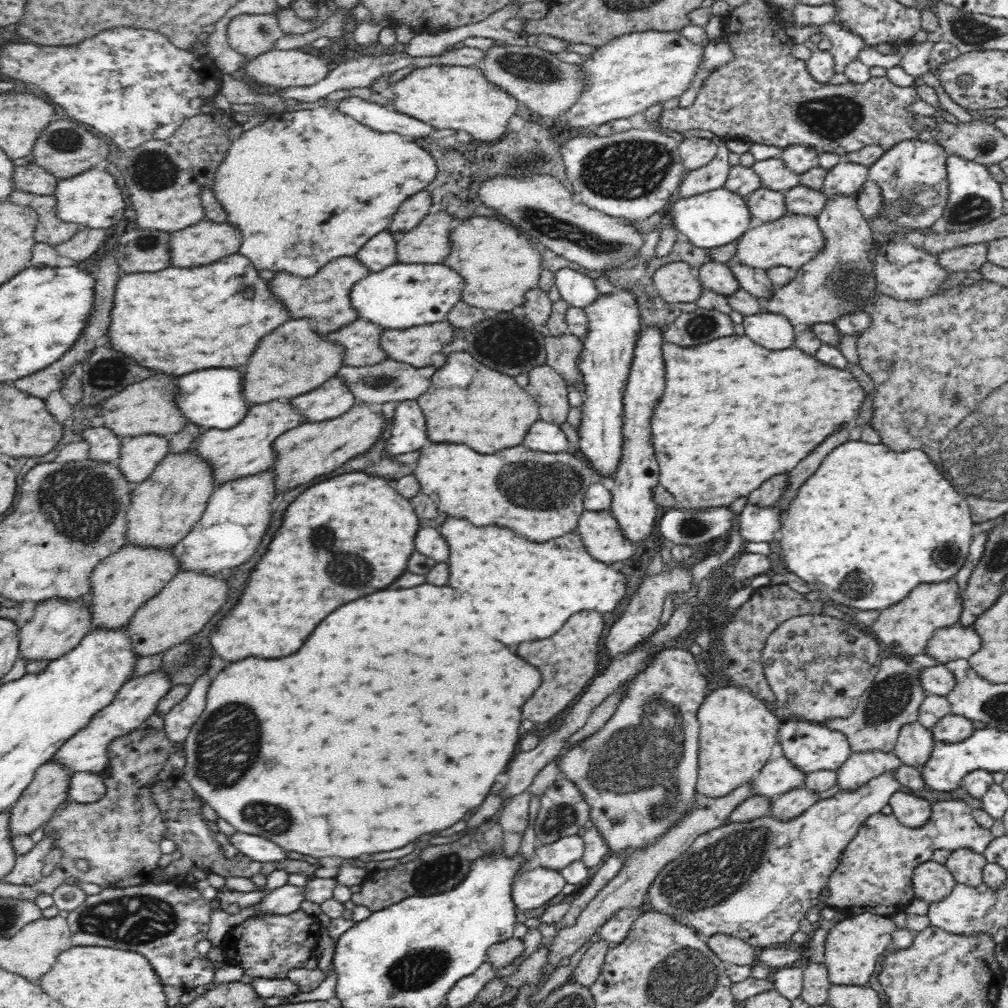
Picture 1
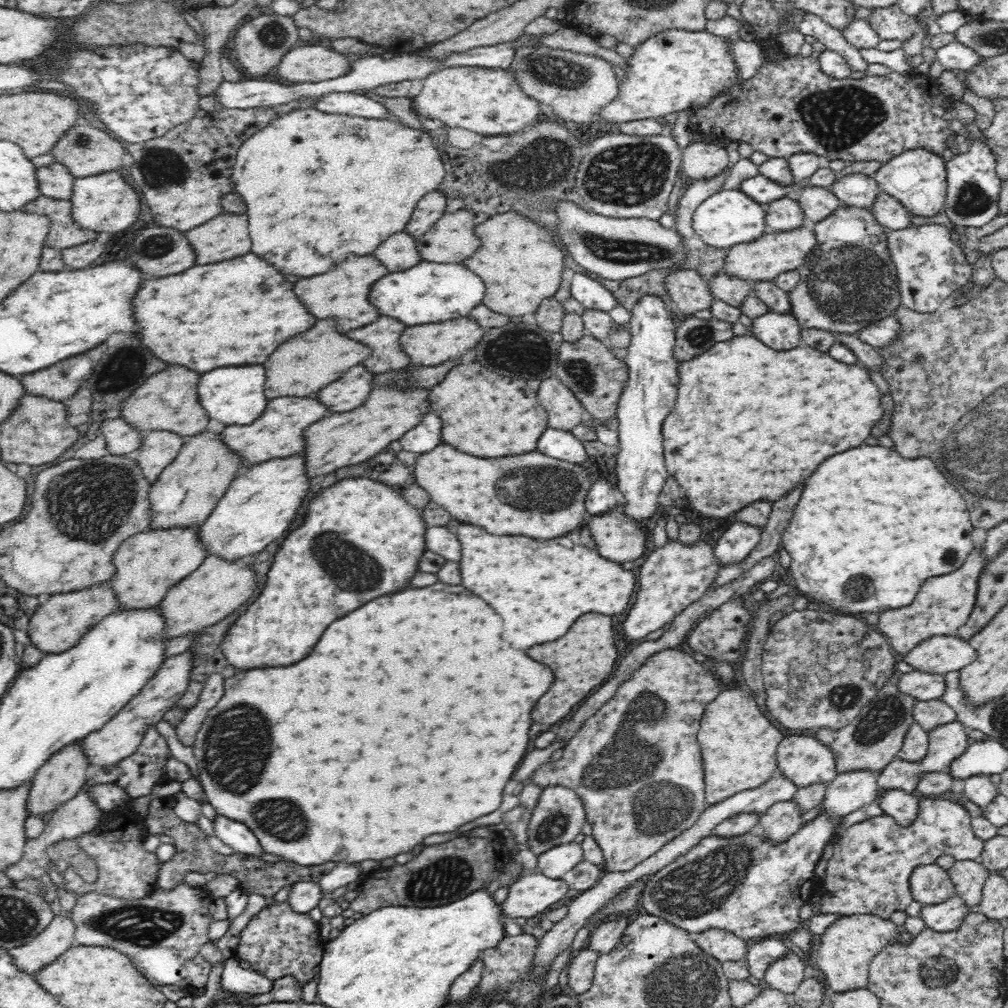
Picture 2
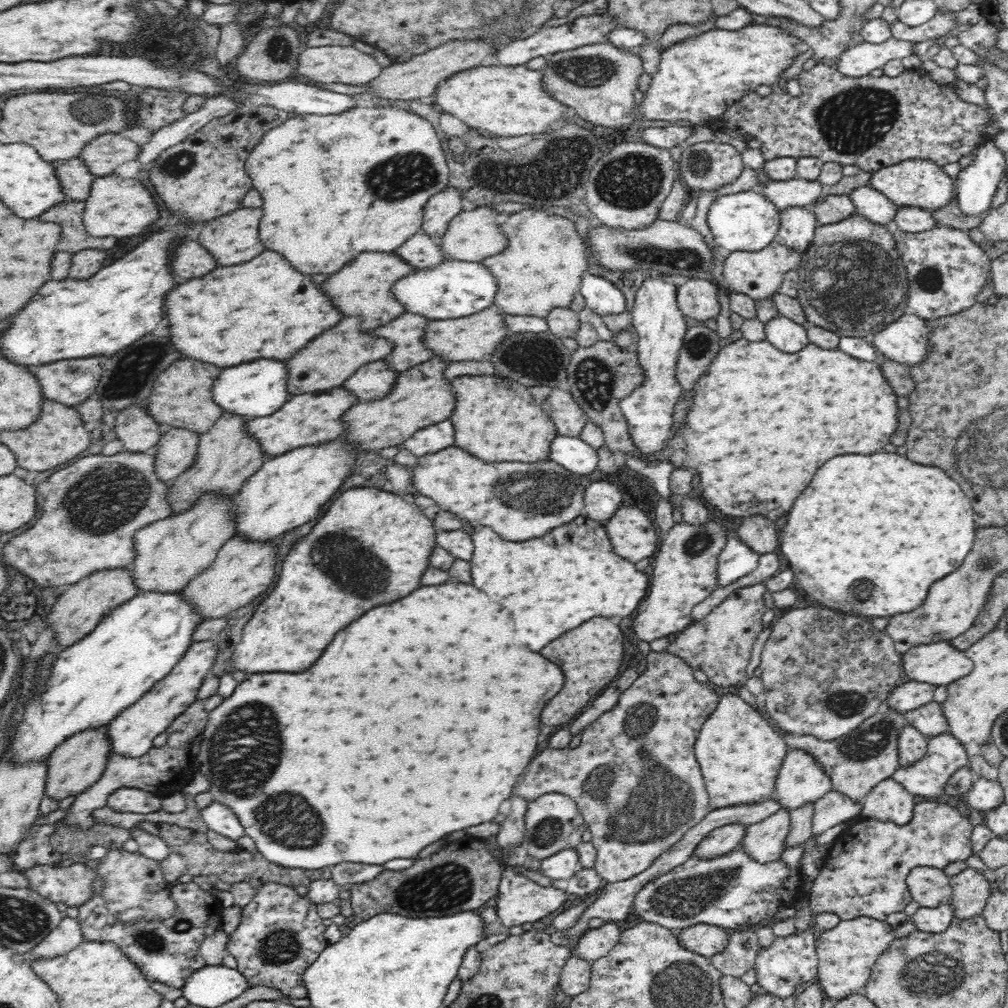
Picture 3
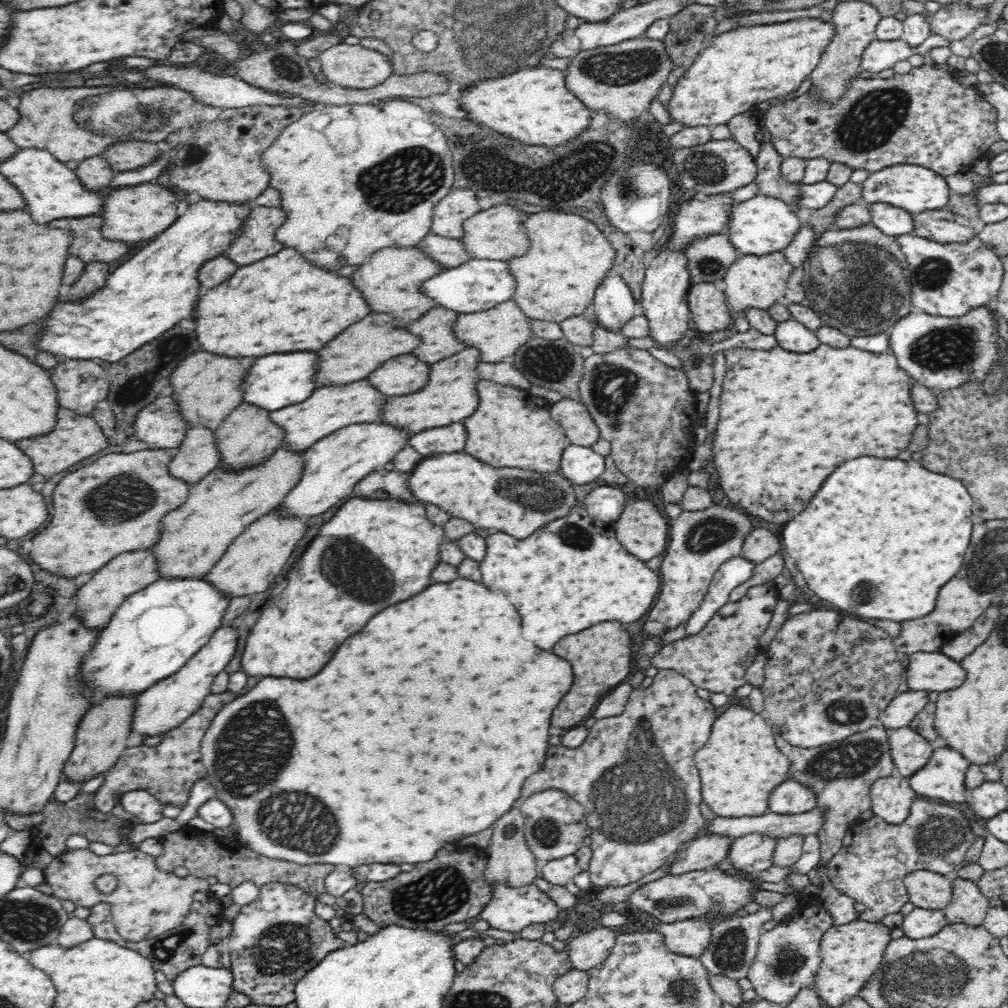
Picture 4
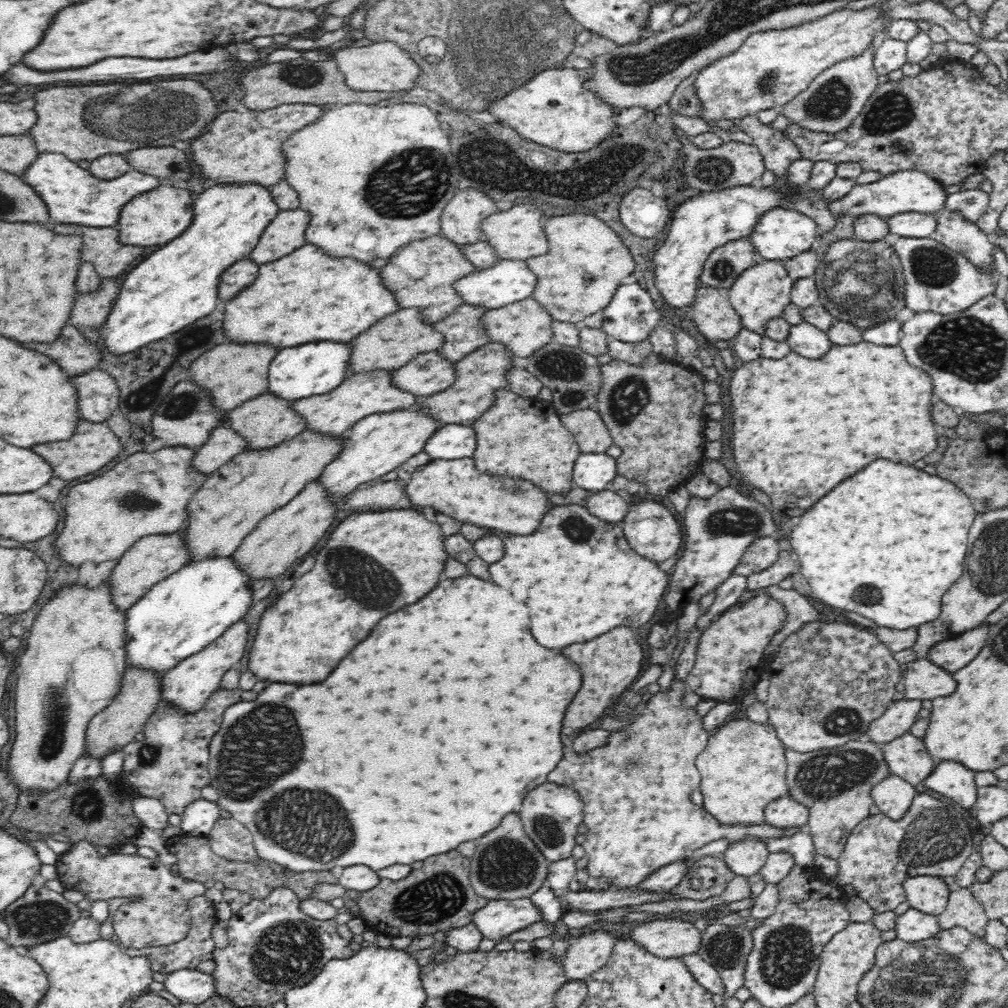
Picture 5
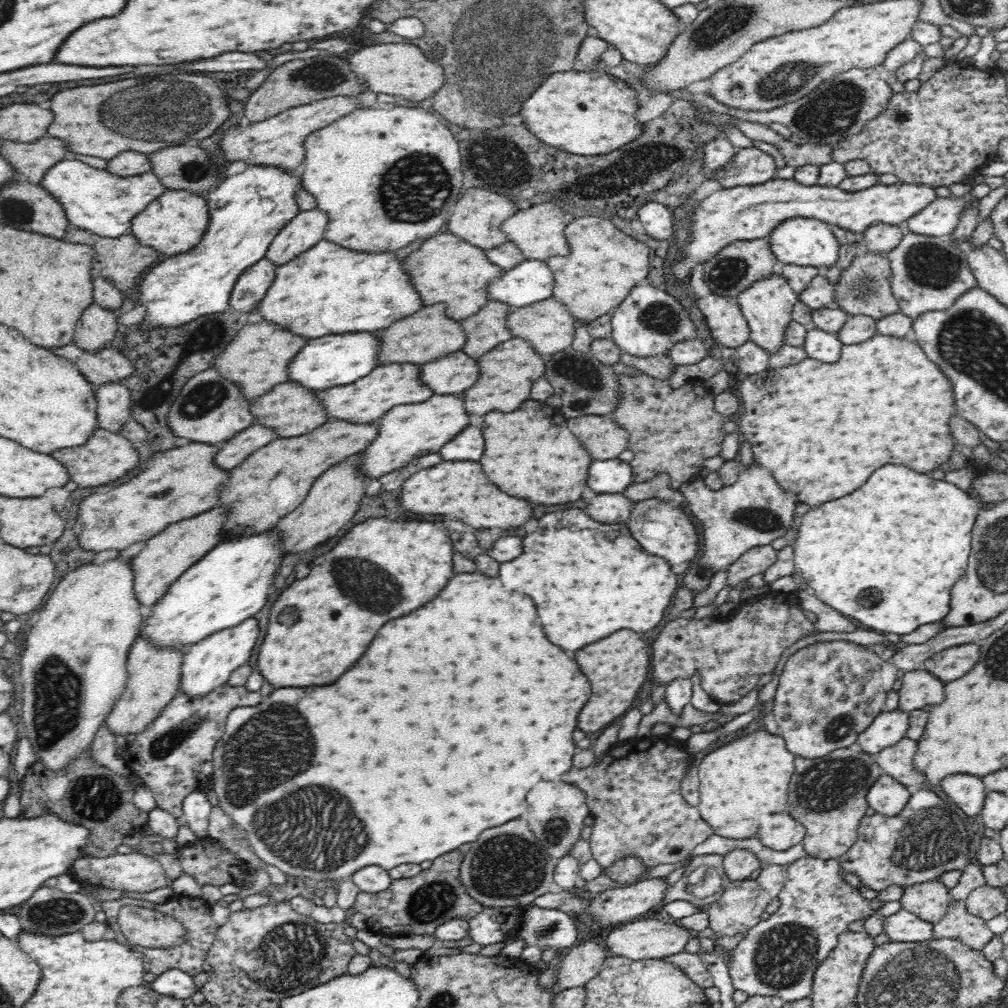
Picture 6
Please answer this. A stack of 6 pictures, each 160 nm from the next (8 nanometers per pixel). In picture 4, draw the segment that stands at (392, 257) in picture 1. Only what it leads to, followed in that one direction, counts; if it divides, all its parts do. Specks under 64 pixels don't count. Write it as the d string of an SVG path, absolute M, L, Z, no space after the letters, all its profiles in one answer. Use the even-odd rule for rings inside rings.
M430 235L421 240L417 246L426 254L429 254L436 262L450 269L472 259L462 240Z

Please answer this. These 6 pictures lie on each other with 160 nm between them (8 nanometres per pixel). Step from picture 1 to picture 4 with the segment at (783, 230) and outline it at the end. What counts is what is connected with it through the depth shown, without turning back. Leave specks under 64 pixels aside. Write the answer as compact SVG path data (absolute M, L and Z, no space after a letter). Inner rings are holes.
M773 252L769 255L754 256L744 255L737 258L723 278L726 289L723 294L730 312L734 316L745 317L745 312L750 309L767 311L768 308L784 301L787 280L793 268L784 258L782 252Z

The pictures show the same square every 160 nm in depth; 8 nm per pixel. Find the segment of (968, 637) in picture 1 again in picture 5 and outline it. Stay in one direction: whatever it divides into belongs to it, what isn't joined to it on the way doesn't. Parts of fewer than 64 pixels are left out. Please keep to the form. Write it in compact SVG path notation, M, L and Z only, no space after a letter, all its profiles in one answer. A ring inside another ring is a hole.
M928 658L906 664L902 676L904 700L918 700L925 704L936 698L950 696L957 686L953 674L935 666Z

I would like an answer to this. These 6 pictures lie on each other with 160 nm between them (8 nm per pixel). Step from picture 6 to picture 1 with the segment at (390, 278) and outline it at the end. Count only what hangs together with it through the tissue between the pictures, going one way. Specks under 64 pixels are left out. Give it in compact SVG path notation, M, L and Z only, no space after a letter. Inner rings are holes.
M239 252L204 266L172 266L158 272L128 273L117 282L112 326L108 330L112 348L132 356L144 368L174 376L204 368L244 366L254 354L258 340L293 318L286 312L283 300L272 294L268 281L260 277L250 259Z

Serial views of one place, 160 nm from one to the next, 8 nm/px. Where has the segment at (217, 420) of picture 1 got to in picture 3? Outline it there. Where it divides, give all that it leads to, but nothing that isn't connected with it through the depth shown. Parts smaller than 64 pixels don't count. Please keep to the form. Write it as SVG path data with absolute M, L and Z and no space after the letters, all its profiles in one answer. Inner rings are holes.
M254 360L248 364L240 364L234 368L226 368L213 384L213 399L224 411L245 416L252 420L262 416L270 416L286 404L294 394L288 392L288 368L282 360Z

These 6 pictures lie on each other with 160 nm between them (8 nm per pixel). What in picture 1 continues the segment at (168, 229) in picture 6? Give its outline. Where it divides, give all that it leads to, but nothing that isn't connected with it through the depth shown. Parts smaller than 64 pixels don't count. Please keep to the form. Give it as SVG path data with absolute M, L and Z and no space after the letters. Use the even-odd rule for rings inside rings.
M102 167L82 172L70 179L60 179L55 212L58 219L66 223L73 223L80 227L98 228L104 230L118 225L126 212L126 200L119 188L117 180Z

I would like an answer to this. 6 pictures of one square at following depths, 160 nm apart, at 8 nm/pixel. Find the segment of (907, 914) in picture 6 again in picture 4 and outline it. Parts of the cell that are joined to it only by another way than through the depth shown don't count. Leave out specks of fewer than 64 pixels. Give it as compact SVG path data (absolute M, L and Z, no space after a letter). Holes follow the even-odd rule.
M915 907L910 914L904 916L900 928L904 931L904 936L919 939L932 936L947 925L943 911Z

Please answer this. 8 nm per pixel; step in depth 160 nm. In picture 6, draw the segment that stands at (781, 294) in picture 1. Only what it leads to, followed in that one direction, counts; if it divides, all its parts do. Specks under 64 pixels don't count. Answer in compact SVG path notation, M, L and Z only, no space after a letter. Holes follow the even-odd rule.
M865 252L864 254L858 254L853 263L841 274L839 285L834 284L836 295L850 291L854 296L858 296L858 298L864 300L866 310L852 310L852 312L847 312L849 316L864 314L879 320L885 316L899 312L899 306L894 299L893 293L891 289L887 288L890 278L892 278L892 269L890 269L890 263L885 253L867 255Z

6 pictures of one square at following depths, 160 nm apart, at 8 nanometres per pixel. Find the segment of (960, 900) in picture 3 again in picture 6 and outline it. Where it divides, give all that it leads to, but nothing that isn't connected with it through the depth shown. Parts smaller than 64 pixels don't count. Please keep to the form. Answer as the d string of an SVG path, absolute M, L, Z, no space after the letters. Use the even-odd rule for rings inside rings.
M952 901L946 916L933 925L933 938L954 937L976 951L981 951L994 936L982 918L966 911L964 901Z

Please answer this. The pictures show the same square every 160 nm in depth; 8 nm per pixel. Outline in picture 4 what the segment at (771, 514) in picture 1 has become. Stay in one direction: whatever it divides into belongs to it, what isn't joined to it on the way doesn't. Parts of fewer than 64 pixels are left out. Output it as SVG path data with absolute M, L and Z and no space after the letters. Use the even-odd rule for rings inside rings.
M742 556L727 560L720 566L715 572L702 604L690 615L685 624L686 638L698 636L717 610L728 604L732 590L752 576L754 567L754 563Z

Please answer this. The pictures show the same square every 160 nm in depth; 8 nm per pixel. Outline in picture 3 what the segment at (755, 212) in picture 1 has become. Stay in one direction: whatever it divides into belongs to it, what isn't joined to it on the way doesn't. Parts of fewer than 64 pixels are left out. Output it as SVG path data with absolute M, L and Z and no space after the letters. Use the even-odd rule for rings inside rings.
M798 206L780 211L782 226L777 237L778 241L780 240L788 249L803 253L810 246L816 228L820 226L816 215L811 208Z

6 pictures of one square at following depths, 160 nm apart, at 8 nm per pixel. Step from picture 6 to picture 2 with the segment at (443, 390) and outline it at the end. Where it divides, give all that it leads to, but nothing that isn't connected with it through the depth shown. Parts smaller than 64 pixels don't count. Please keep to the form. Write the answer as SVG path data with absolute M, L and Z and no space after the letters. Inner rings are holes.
M363 363L353 366L338 380L319 390L314 397L329 408L330 414L354 410L370 396L375 386L375 376Z

